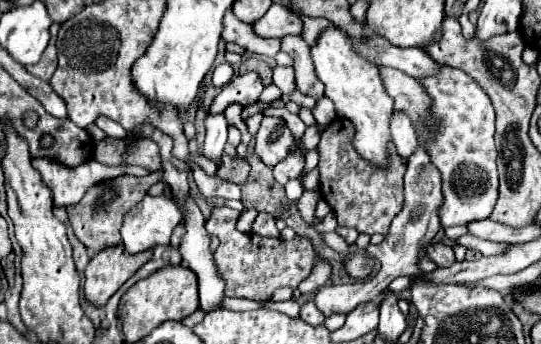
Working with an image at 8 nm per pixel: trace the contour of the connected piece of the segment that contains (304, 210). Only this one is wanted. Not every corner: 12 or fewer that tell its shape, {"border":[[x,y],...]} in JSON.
{"border":[[305,190],[295,202],[301,217],[311,225],[320,223],[314,213],[320,193]]}

